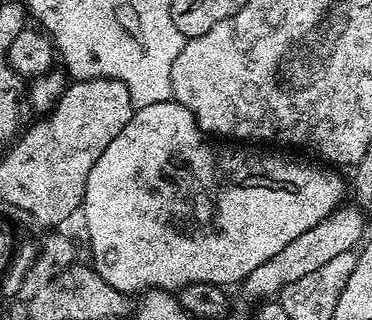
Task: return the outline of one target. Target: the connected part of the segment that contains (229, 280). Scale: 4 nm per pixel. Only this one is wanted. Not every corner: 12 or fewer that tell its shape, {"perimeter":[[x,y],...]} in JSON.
{"perimeter":[[171,99],[87,174],[115,290],[240,285],[347,180]]}

